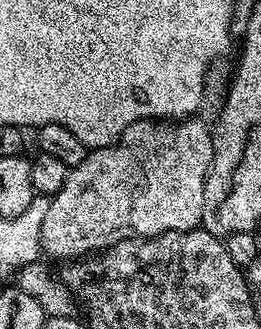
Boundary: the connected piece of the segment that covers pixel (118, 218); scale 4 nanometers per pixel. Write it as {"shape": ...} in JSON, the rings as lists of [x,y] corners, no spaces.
{"shape":[[[193,115],[171,123],[160,119],[139,121],[126,127],[113,145],[88,152],[69,172],[62,191],[51,194],[50,211],[42,222],[41,250],[52,257],[83,259],[123,241],[197,228],[204,210],[204,180],[212,162],[212,129],[202,118]]]}

